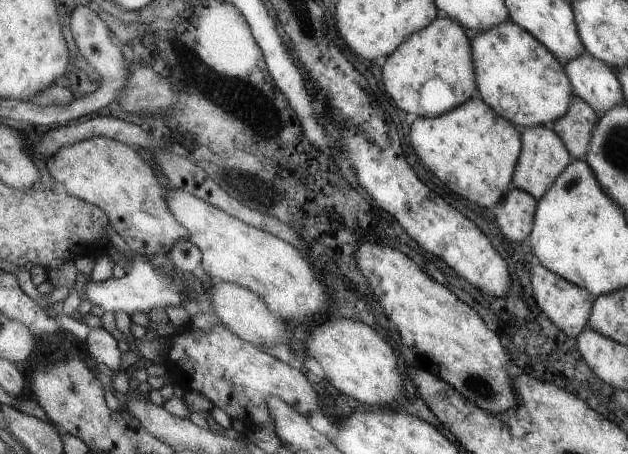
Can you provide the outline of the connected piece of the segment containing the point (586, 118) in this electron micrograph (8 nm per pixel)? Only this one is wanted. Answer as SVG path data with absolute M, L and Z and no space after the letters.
M573 96L568 113L551 125L571 152L572 160L583 160L589 154L590 141L600 120L599 114L581 97Z

